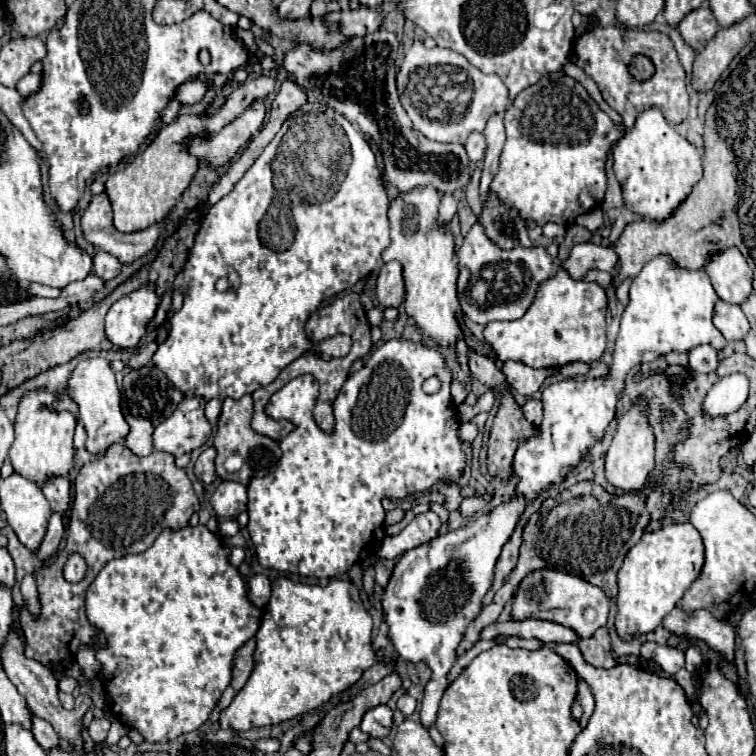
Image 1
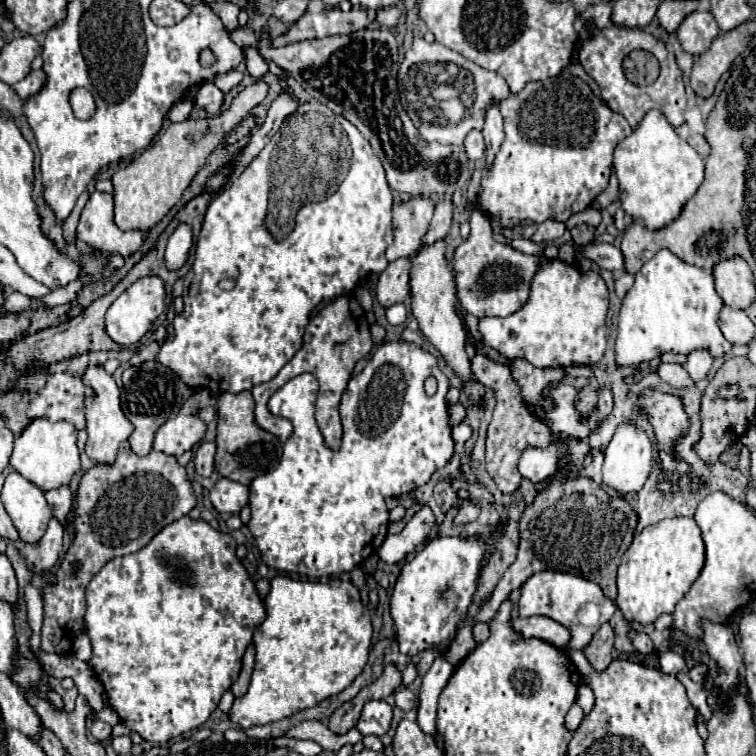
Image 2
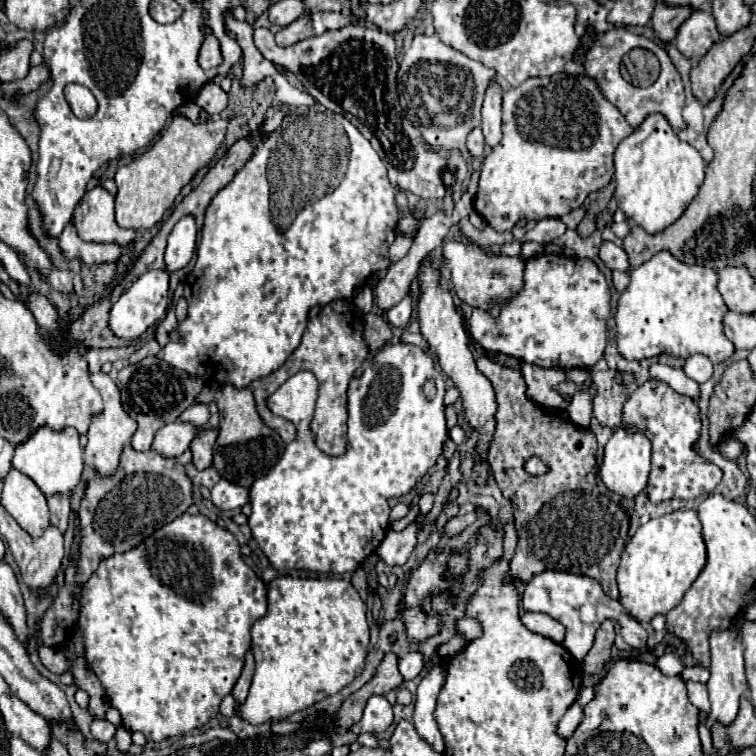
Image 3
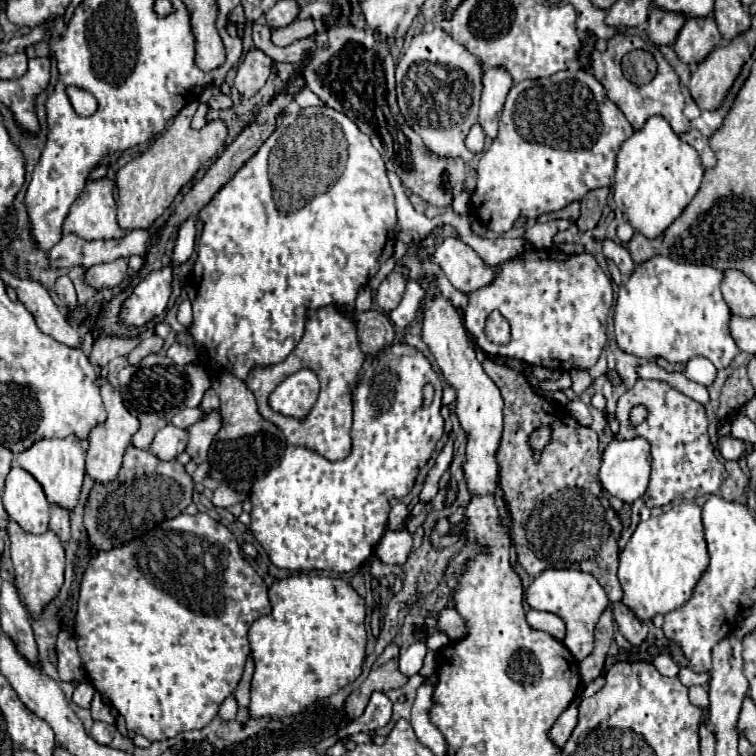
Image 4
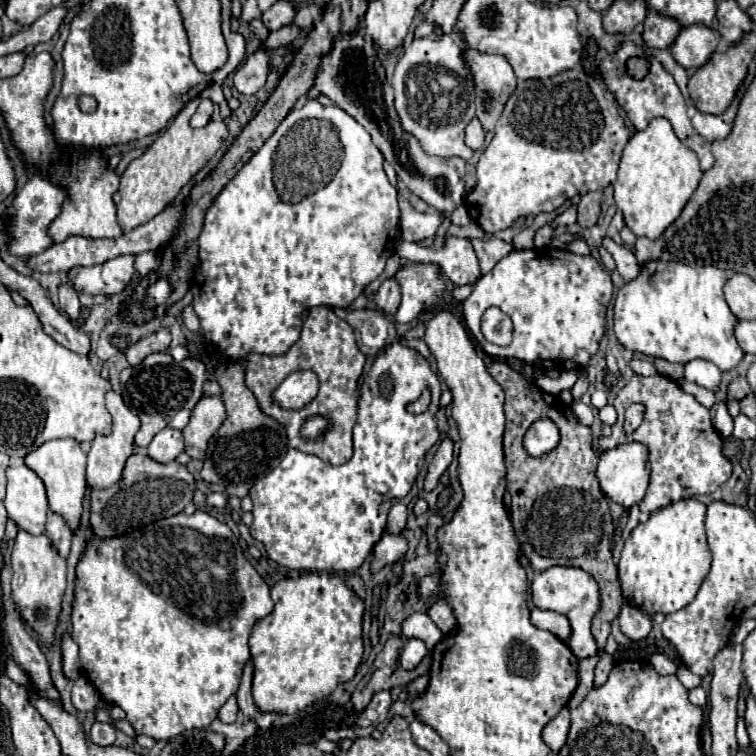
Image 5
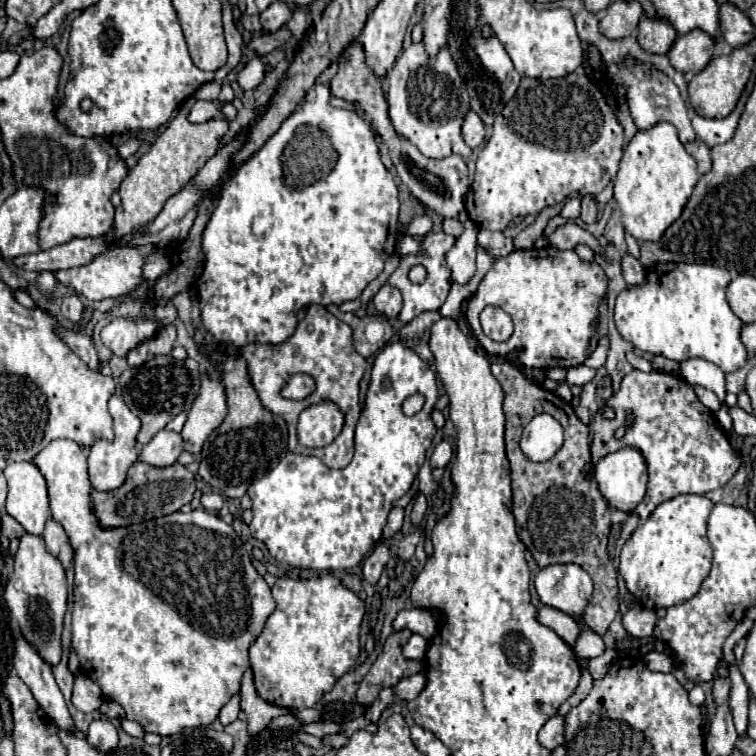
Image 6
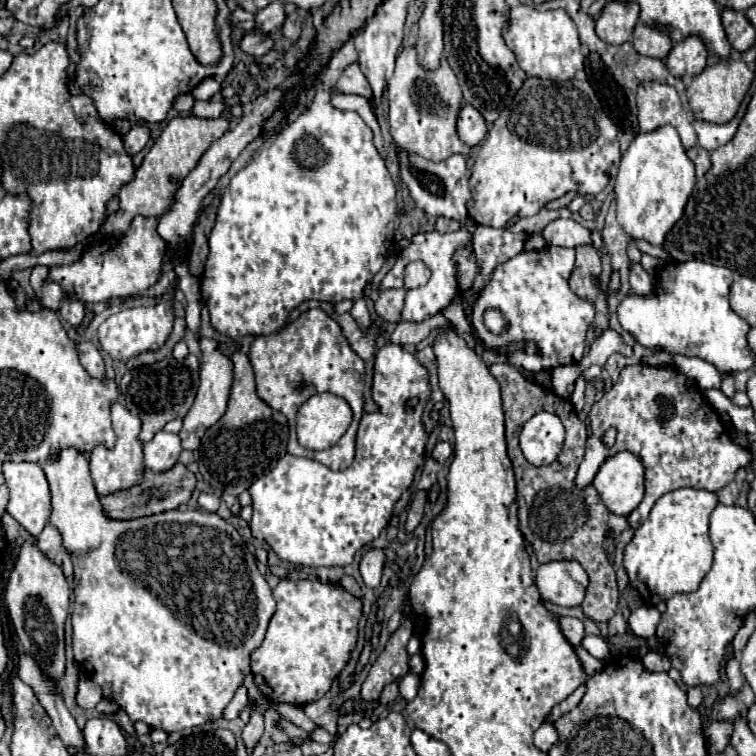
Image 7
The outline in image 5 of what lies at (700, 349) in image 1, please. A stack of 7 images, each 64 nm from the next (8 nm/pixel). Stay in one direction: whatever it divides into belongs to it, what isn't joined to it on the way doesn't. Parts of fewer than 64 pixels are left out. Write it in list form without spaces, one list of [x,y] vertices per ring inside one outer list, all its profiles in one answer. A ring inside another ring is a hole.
[[[698,358],[698,360],[688,362],[684,368],[686,368],[686,370],[684,370],[684,378],[686,378],[688,382],[700,384],[700,386],[704,386],[704,388],[708,388],[708,390],[716,390],[716,388],[718,388],[718,384],[720,384],[720,374],[722,374],[722,372],[716,368],[716,364]]]

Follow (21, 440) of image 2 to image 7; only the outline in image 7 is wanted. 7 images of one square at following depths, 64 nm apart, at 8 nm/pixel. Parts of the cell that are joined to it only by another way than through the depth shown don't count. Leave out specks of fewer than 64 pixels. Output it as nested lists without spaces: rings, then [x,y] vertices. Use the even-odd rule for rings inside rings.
[[[62,448],[54,452],[48,460],[42,462],[42,470],[48,478],[50,484],[50,494],[52,494],[52,516],[50,524],[60,530],[62,534],[62,544],[70,552],[72,562],[74,562],[74,612],[72,612],[72,648],[74,648],[74,658],[80,664],[82,672],[96,682],[102,688],[102,696],[116,702],[128,716],[130,720],[142,720],[146,722],[152,730],[164,730],[168,734],[192,728],[192,726],[202,726],[206,722],[218,720],[222,716],[222,710],[226,704],[232,700],[234,692],[240,688],[244,676],[250,672],[250,652],[258,648],[264,640],[268,620],[274,614],[276,600],[272,596],[272,590],[264,576],[256,568],[256,558],[250,550],[246,550],[246,544],[238,530],[220,518],[218,514],[202,512],[202,510],[170,510],[162,512],[156,516],[148,518],[136,518],[136,520],[110,520],[104,516],[104,510],[100,506],[98,494],[94,490],[90,470],[88,470],[88,460],[84,458],[82,452],[76,448]]]

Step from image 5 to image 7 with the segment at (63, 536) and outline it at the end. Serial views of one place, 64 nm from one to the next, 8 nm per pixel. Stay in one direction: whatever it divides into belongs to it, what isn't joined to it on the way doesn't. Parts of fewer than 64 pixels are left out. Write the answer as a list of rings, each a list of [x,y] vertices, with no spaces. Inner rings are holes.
[[[48,524],[36,540],[38,540],[38,548],[40,548],[52,562],[56,562],[56,564],[64,570],[66,578],[72,582],[72,560],[70,560],[70,554],[64,550],[64,546],[62,546],[62,542],[60,542],[60,532],[58,532],[54,526]]]

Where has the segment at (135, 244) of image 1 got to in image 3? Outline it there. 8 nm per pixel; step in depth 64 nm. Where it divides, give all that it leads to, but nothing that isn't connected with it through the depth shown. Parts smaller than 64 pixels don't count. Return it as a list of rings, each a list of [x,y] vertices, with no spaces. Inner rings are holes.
[[[94,188],[90,190],[82,202],[76,206],[74,210],[74,216],[72,216],[72,222],[78,230],[78,236],[84,240],[84,242],[96,242],[96,244],[112,244],[116,242],[118,246],[130,246],[136,242],[136,230],[124,230],[116,224],[114,220],[114,196],[110,196],[104,188]]]

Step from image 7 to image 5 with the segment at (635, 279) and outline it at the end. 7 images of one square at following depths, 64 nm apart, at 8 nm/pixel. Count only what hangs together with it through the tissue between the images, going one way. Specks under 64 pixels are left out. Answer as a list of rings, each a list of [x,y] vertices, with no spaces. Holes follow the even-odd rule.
[[[609,237],[603,239],[602,245],[612,254],[612,258],[616,260],[616,266],[618,266],[618,270],[620,270],[620,276],[622,276],[626,282],[630,282],[632,278],[638,276],[640,264],[636,262],[634,252],[632,252],[630,248],[616,244],[616,242]]]

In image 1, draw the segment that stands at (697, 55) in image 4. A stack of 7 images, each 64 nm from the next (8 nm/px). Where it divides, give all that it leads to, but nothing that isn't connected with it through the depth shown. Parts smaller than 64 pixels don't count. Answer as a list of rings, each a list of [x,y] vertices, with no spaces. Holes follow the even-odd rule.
[[[696,8],[690,14],[686,14],[682,18],[682,22],[678,24],[678,30],[680,30],[682,38],[694,50],[700,50],[718,32],[718,28],[720,26],[718,26],[710,8]]]

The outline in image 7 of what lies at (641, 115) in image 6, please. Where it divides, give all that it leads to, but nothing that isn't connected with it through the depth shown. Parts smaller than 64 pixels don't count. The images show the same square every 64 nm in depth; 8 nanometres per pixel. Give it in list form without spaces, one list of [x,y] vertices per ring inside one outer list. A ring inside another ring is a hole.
[[[660,82],[640,84],[636,90],[636,104],[640,132],[652,132],[664,124],[670,124],[678,130],[684,148],[696,146],[696,132],[686,118],[674,86]]]

